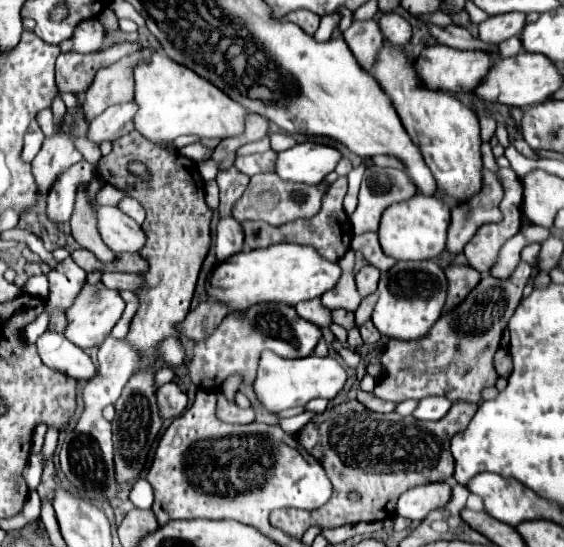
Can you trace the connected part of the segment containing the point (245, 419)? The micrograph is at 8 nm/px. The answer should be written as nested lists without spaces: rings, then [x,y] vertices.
[[[216,391],[218,403],[216,403],[216,417],[222,423],[252,423],[254,411],[252,409],[240,409],[236,403],[230,403],[222,391]]]

